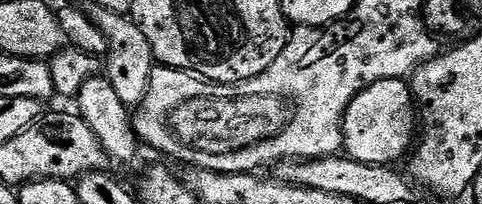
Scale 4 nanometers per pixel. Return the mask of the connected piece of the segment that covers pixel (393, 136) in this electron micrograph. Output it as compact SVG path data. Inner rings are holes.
M383 79L358 93L344 114L347 158L366 165L392 165L409 154L414 143L412 88L402 79ZM405 154L405 155L404 155ZM404 155L404 156L403 156Z

